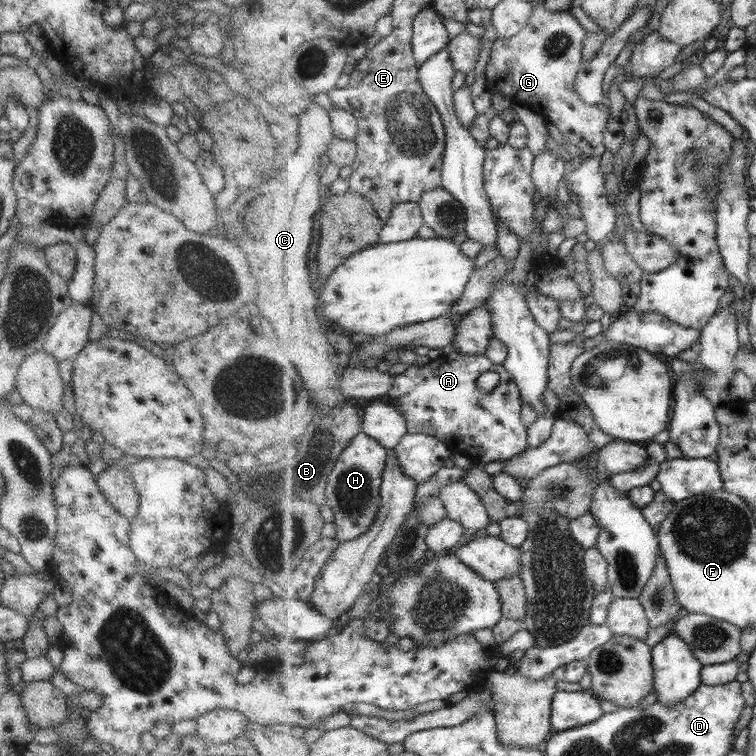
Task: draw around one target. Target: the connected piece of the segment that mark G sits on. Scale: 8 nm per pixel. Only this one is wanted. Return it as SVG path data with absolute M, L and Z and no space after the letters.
M533 3L534 14L530 24L521 30L517 36L509 39L497 38L491 48L490 60L485 68L485 79L493 84L497 91L505 98L513 102L514 107L525 105L531 109L538 110L549 121L557 126L562 136L571 145L581 150L585 159L605 154L605 130L608 120L612 120L611 110L606 105L588 105L576 92L576 79L582 68L584 55L584 41L587 38L587 30L579 24L579 20L571 12L548 12L543 3Z

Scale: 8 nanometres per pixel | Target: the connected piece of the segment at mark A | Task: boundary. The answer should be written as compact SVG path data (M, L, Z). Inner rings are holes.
M455 350L435 353L427 364L410 366L405 372L395 375L393 389L385 400L401 406L408 423L408 433L434 435L453 453L467 457L472 464L483 467L491 462L506 462L530 449L528 427L522 418L524 402L521 400L521 387L504 364L493 362L486 354L463 354ZM487 371L499 372L501 376L501 383L489 393L477 387L479 376Z

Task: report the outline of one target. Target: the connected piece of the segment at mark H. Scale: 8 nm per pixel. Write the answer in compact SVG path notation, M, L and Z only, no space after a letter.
M362 431L353 438L349 447L339 458L326 489L327 506L333 512L335 537L339 539L339 544L361 537L375 523L379 511L383 508L381 490L389 456L389 449L384 448L377 440L373 440Z

